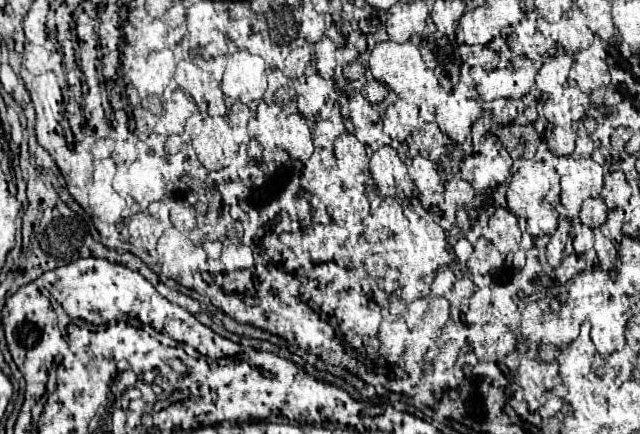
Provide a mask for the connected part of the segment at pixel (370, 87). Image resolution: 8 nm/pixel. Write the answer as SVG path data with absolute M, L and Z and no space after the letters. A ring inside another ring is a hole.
M376 80L367 81L362 90L363 96L371 103L379 103L385 99L388 89Z

